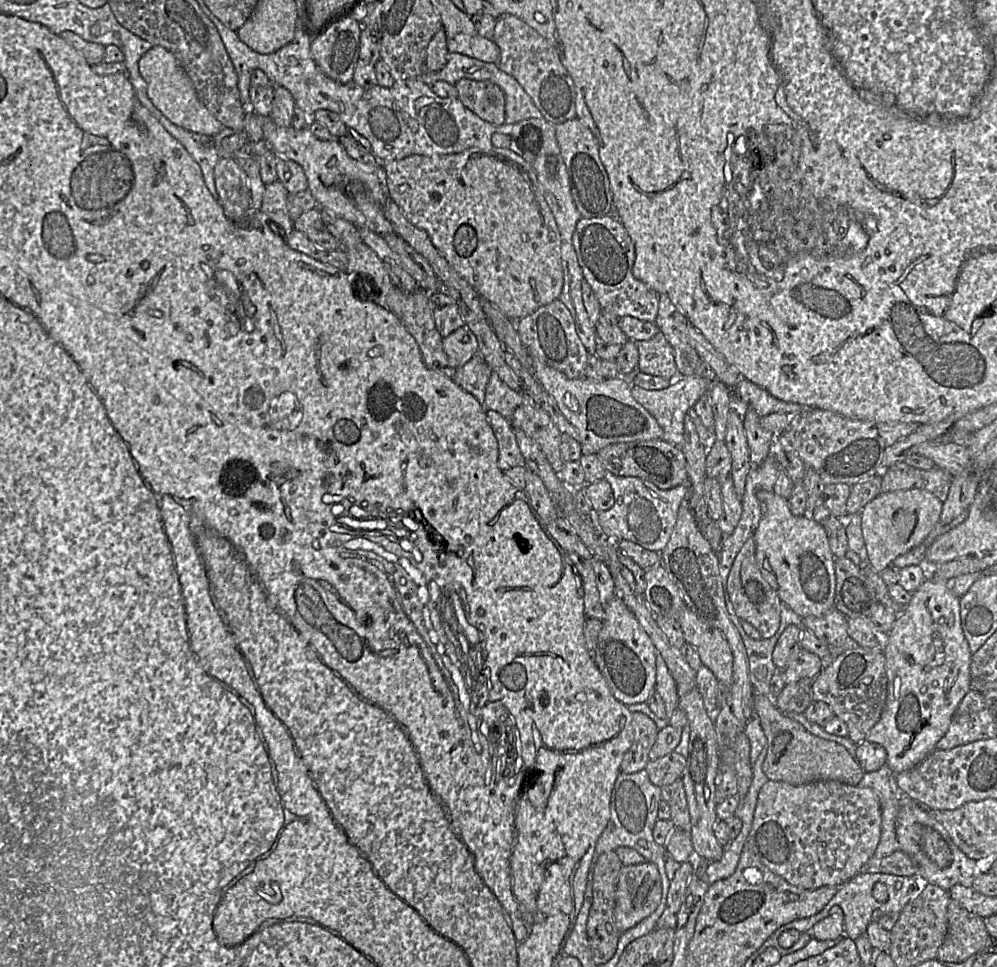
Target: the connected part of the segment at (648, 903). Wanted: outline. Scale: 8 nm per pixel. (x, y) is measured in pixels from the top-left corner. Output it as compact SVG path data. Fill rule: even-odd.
M654 863L626 865L616 888L614 919L622 933L650 916L662 899L662 881Z

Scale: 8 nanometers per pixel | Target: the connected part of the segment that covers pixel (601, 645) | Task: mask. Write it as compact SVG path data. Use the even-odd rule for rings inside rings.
M615 595L605 607L595 663L613 696L624 705L647 702L655 691L657 650L622 598Z

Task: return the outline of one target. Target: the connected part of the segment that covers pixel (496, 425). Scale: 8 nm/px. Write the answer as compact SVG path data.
M486 411L488 422L498 441L498 466L502 471L524 465L524 457L520 451L514 429L509 419L494 411Z

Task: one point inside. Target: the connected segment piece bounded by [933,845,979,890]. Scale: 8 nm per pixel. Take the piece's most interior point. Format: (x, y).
(962, 870)

